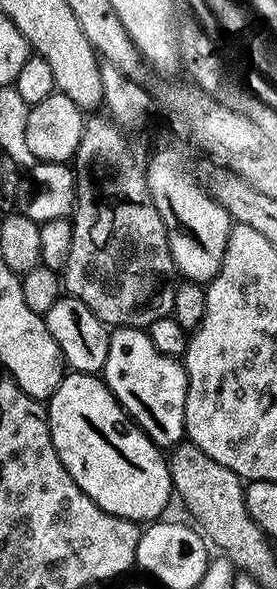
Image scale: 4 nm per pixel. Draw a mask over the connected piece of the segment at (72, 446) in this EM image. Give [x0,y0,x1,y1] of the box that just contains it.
[43,370,170,525]

